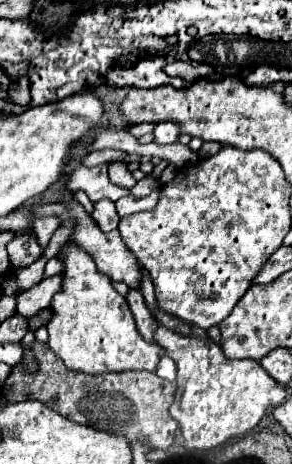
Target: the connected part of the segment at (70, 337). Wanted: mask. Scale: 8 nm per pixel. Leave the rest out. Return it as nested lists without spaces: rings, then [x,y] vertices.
[[[67,242],[57,256],[63,262],[63,282],[61,292],[53,296],[49,306],[53,312],[47,324],[49,348],[65,362],[69,370],[85,374],[127,370],[155,372],[161,358],[161,346],[145,342],[137,332],[133,314],[125,298],[113,288],[111,278],[95,270],[93,258],[73,242]]]

